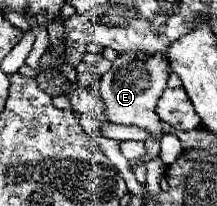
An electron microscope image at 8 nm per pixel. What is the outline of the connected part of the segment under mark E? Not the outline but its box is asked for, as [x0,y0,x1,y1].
[98,53,166,139]

